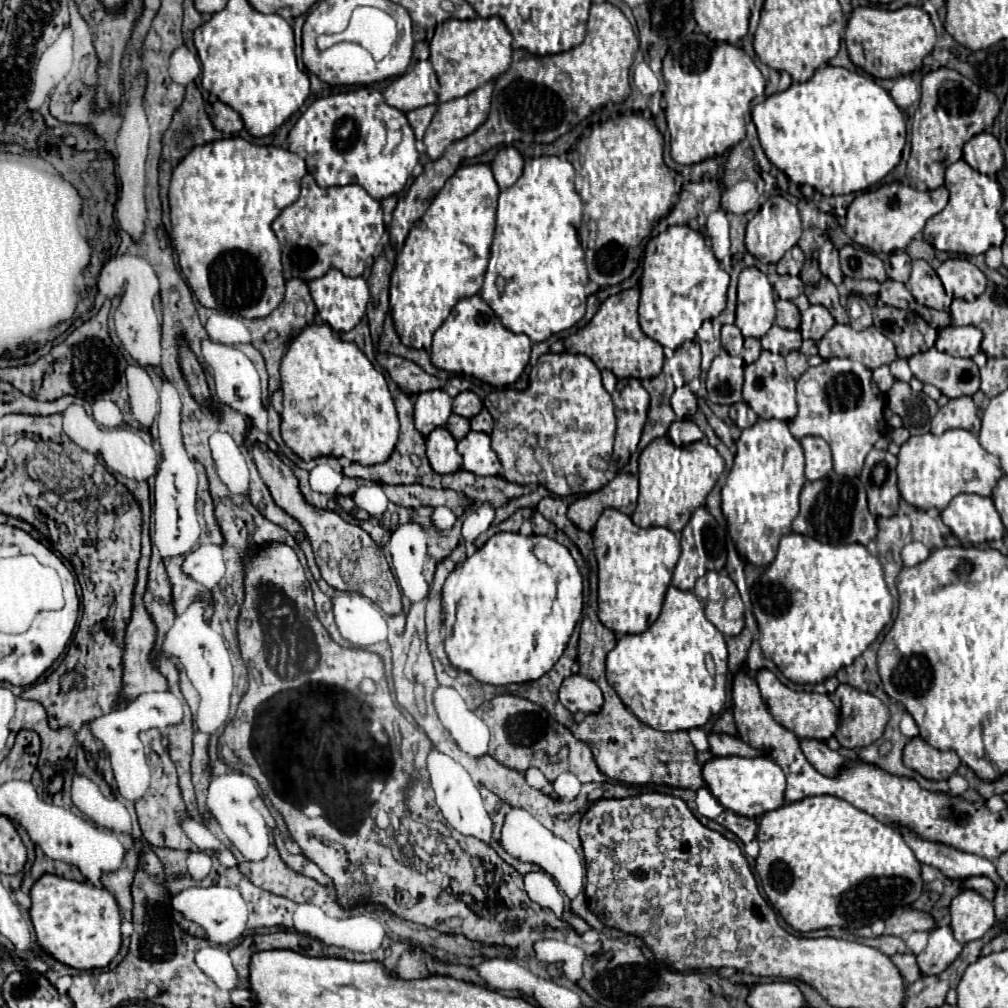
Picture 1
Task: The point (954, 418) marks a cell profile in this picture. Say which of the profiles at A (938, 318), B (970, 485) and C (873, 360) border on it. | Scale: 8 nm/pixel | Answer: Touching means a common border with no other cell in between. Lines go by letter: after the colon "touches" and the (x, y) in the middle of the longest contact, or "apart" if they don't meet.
A: apart
B: touches (955, 428)
C: apart

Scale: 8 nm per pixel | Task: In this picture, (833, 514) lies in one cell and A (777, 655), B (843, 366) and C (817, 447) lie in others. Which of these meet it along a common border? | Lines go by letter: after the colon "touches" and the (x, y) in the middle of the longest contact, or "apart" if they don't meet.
A: touches (825, 542)
B: touches (844, 475)
C: touches (820, 477)

